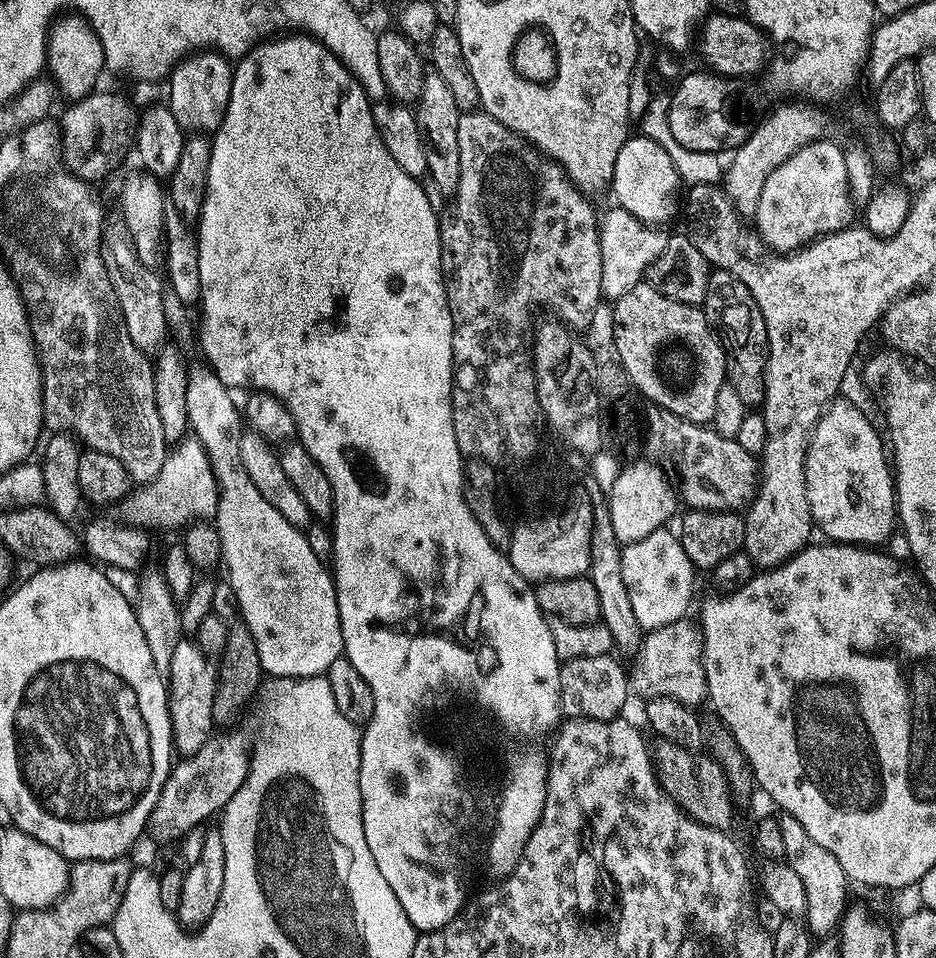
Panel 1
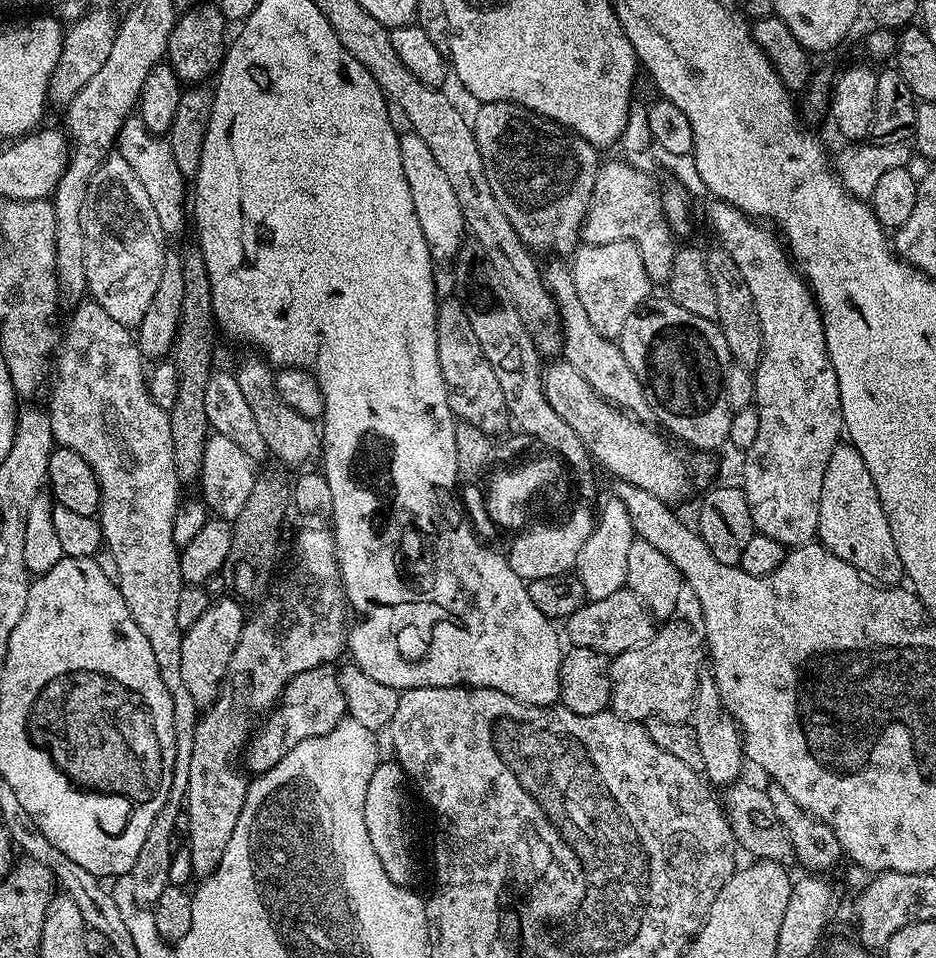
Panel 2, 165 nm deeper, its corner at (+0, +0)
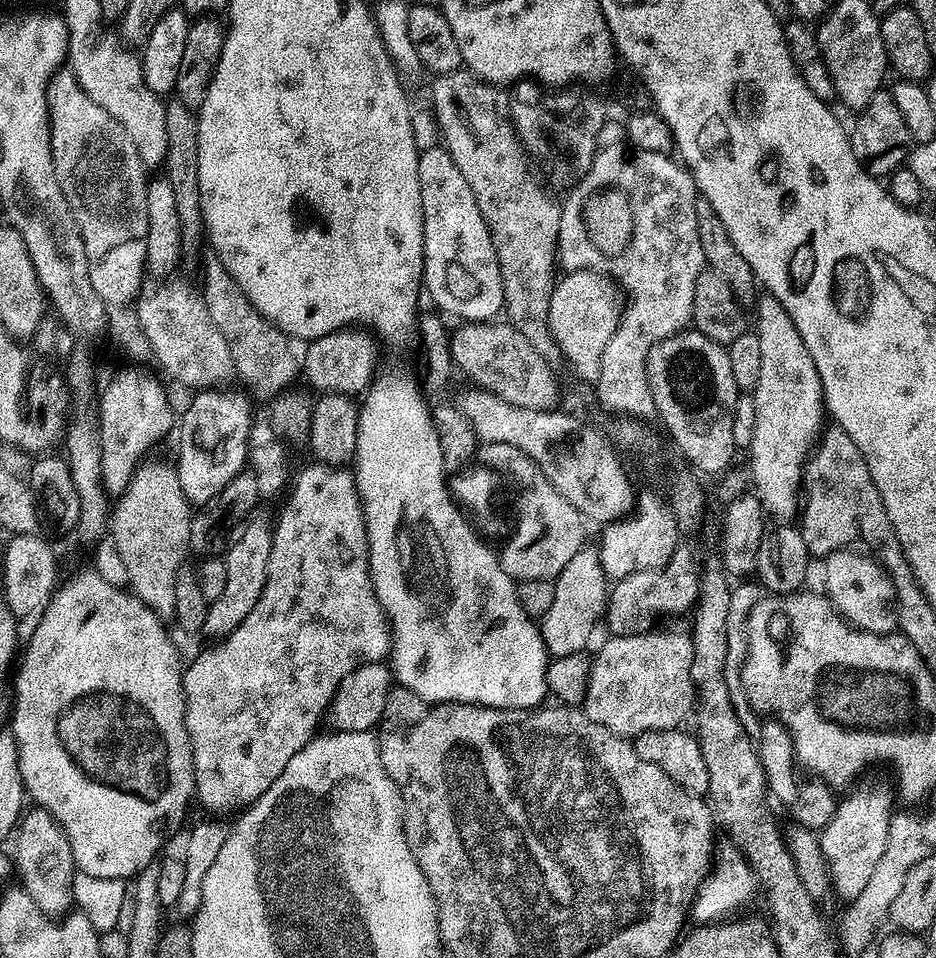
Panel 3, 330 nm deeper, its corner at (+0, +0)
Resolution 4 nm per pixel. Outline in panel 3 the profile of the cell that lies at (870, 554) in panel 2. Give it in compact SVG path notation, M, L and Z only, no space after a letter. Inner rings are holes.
M851 547L837 548L829 556L823 557L823 595L827 596L829 602L836 607L836 611L855 628L860 628L864 632L897 631L898 625L894 611L896 588L892 580L884 571L884 567L871 555L863 551L860 551L861 553L852 551Z

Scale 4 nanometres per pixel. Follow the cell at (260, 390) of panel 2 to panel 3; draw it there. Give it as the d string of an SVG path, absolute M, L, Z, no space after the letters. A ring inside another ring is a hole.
M208 254L204 260L204 288L202 287L204 305L214 326L226 338L226 346L230 346L230 358L235 375L245 389L257 401L271 401L272 397L291 388L298 380L298 356L292 353L293 341L281 328L275 328L268 319L244 297L238 282L222 266L222 262L214 254Z

